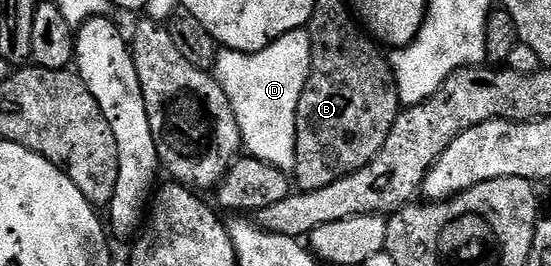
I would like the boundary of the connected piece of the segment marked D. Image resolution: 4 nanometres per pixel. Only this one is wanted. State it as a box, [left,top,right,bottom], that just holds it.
[214,29,311,173]

